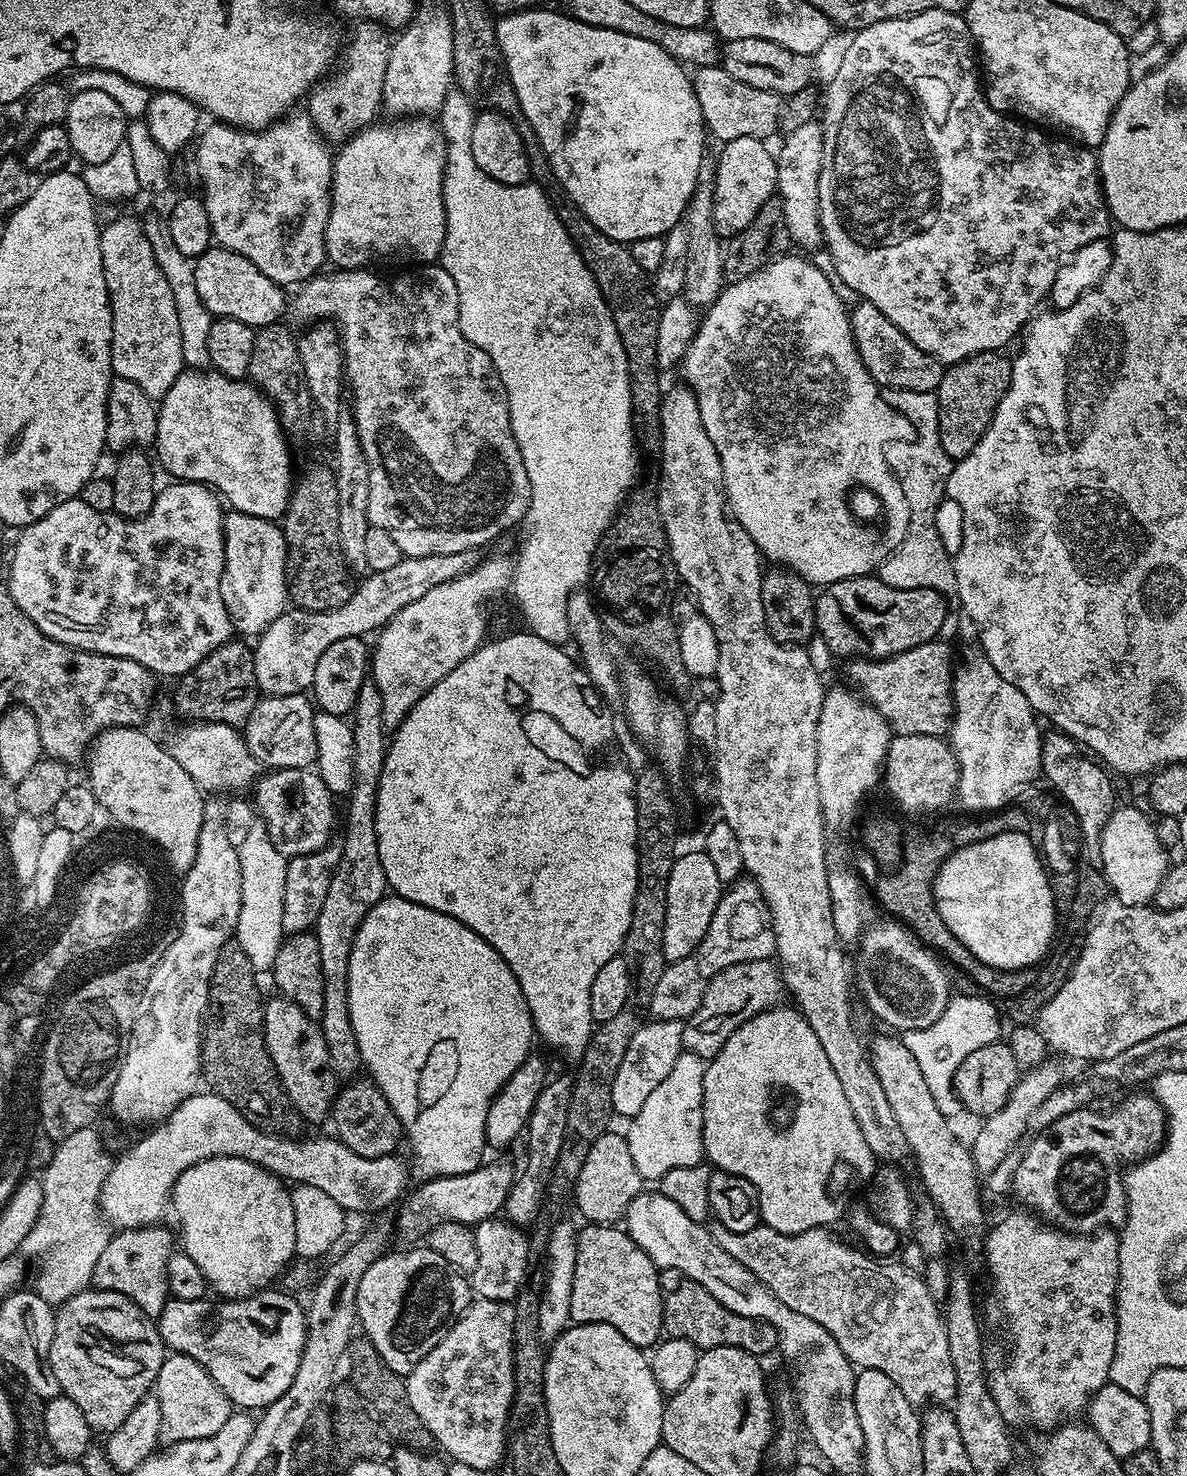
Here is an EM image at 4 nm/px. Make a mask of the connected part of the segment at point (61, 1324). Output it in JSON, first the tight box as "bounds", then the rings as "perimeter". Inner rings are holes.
{"bounds":[48,1287,166,1434],"perimeter":[[[89,1287],[74,1294],[69,1300],[55,1309],[54,1338],[48,1343],[48,1365],[52,1367],[54,1378],[58,1378],[61,1393],[75,1402],[78,1410],[90,1422],[93,1433],[107,1434],[112,1432],[130,1415],[130,1410],[142,1402],[144,1396],[153,1391],[158,1370],[162,1370],[162,1362],[166,1349],[157,1321],[150,1319],[130,1298],[117,1292]]]}

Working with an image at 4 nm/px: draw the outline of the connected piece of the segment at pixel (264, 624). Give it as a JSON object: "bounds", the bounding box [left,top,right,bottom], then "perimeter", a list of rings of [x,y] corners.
{"bounds":[222,511,288,637],"perimeter":[[[229,511],[224,517],[224,573],[222,600],[232,615],[234,628],[245,637],[259,637],[286,610],[288,595],[288,543],[283,527],[266,518]]]}

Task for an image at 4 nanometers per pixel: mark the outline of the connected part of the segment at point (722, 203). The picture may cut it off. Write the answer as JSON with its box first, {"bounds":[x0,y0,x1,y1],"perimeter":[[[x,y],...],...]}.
{"bounds":[712,136,778,238],"perimeter":[[[743,136],[727,141],[721,147],[724,149],[721,150],[720,157],[716,160],[716,168],[714,167],[716,185],[714,186],[714,202],[712,203],[714,226],[716,227],[716,233],[721,238],[731,238],[742,230],[746,230],[746,226],[750,226],[750,222],[754,222],[758,210],[762,210],[762,206],[766,206],[766,202],[777,195],[776,179],[778,178],[778,170],[776,169],[776,158],[773,149],[768,149],[768,146],[763,140]]]}

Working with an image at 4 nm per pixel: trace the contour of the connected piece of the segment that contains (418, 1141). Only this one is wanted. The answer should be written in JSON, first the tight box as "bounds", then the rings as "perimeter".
{"bounds":[348,894,534,1178],"perimeter":[[[395,894],[385,895],[368,911],[366,918],[360,923],[356,937],[350,950],[350,970],[348,971],[348,1005],[350,1006],[350,1024],[354,1026],[354,1038],[358,1038],[358,1050],[362,1054],[362,1062],[370,1077],[371,1083],[382,1090],[386,1102],[390,1102],[390,1110],[398,1118],[406,1144],[412,1147],[412,1156],[416,1159],[416,1168],[421,1177],[435,1178],[437,1176],[457,1176],[467,1172],[475,1172],[485,1159],[486,1116],[492,1105],[492,1100],[500,1087],[507,1082],[510,1074],[522,1066],[533,1051],[534,1029],[532,1015],[526,1006],[526,998],[522,994],[522,986],[518,986],[518,978],[506,966],[506,962],[470,926],[458,922],[458,918],[450,918],[438,910],[430,910],[426,906],[418,906],[418,902],[410,902]]]}

